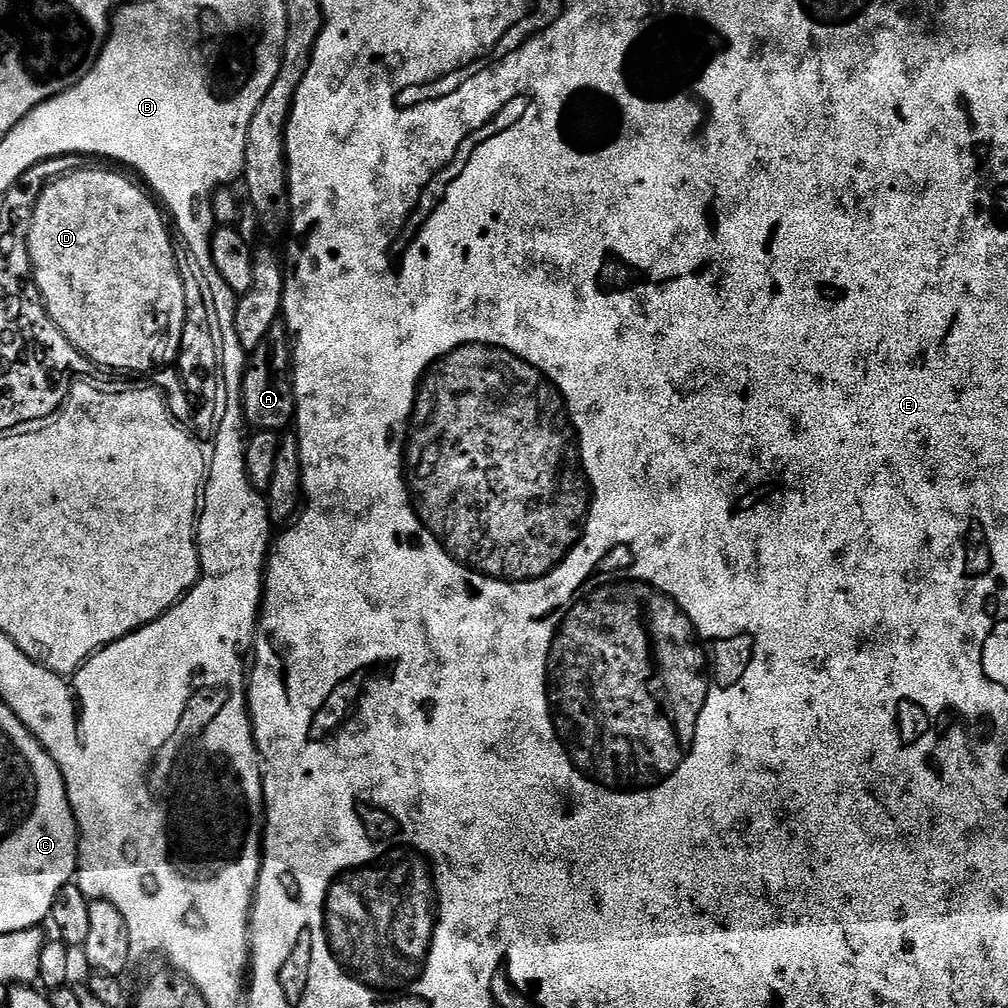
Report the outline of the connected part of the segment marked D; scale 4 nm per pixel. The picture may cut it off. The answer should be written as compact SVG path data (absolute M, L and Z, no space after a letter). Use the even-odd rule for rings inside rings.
M88 166L79 172L69 172L61 176L60 179L53 180L47 190L36 199L35 207L31 210L27 238L29 262L32 263L32 278L41 292L41 298L49 318L57 324L65 338L82 355L96 356L93 363L96 363L97 360L104 360L100 367L104 370L107 369L108 365L116 364L112 370L113 373L138 374L134 372L149 372L152 374L174 364L181 351L183 324L188 317L186 281L184 282L183 278L180 277L180 268L176 265L178 252L174 247L173 237L168 237L168 228L164 225L163 218L160 217L161 209L158 207L157 201L143 187L140 189L134 181L127 180L126 177L119 176L116 172L103 171L106 171L103 167Z

